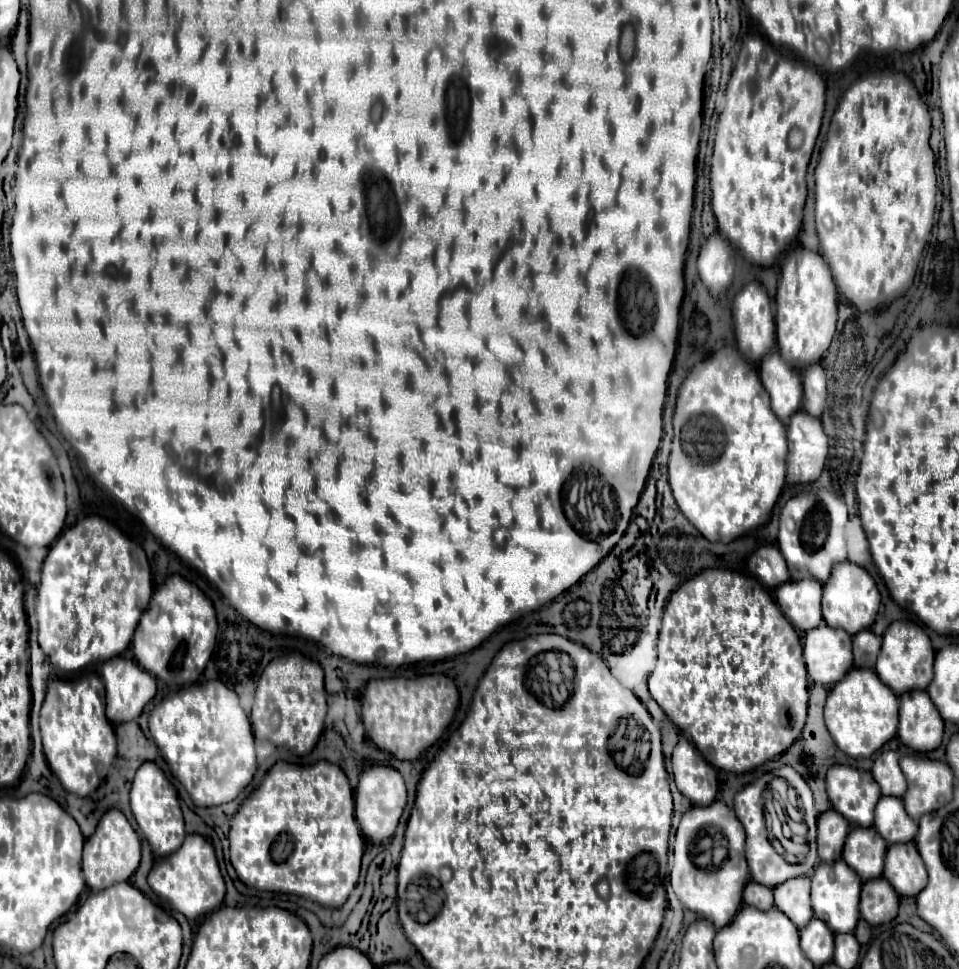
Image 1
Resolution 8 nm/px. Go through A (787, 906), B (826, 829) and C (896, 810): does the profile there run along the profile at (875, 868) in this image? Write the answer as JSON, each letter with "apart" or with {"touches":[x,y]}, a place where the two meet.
{"A":"apart","B":{"touches":[844,842]},"C":{"touches":[880,834]}}

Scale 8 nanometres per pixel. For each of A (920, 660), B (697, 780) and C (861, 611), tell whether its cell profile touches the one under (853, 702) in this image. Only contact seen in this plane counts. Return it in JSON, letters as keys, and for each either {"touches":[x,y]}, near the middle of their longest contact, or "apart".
{"A":{"touches":[884,682]},"B":"apart","C":"apart"}

